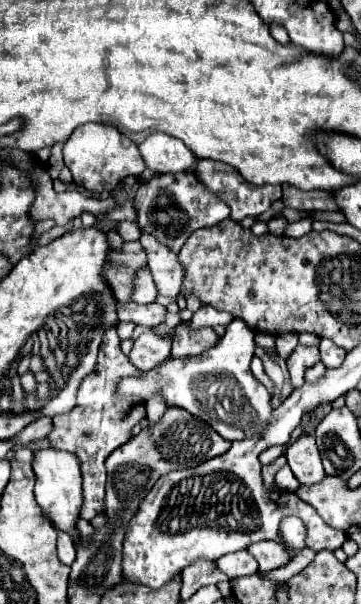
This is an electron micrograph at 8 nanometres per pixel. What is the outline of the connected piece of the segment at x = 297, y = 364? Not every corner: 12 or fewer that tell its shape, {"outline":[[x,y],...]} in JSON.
{"outline":[[297,345],[289,357],[293,387],[305,383],[305,371],[319,361],[317,347]]}

